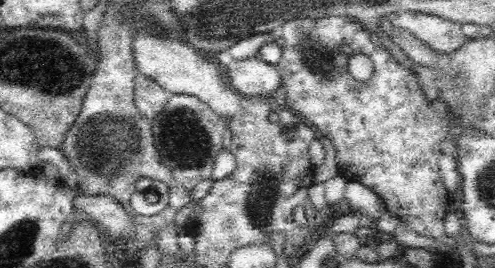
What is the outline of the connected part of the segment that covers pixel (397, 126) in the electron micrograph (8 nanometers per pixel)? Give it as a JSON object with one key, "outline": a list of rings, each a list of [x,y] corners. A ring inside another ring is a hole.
{"outline":[[[295,16],[295,18],[279,24],[279,26],[281,26],[279,28],[281,30],[281,38],[287,42],[287,46],[283,48],[283,56],[281,56],[276,67],[280,74],[283,93],[287,94],[286,102],[290,106],[290,110],[293,111],[293,114],[302,118],[309,127],[313,127],[318,135],[326,136],[331,140],[331,144],[333,144],[336,150],[336,162],[337,168],[340,171],[339,174],[343,175],[348,181],[360,182],[361,184],[365,184],[365,186],[371,187],[371,190],[383,200],[387,210],[391,214],[397,215],[401,222],[404,222],[411,230],[417,232],[417,234],[434,239],[446,239],[443,222],[446,214],[451,210],[449,206],[451,198],[448,197],[447,189],[445,189],[443,179],[439,174],[438,162],[442,155],[441,142],[449,139],[449,130],[454,121],[453,116],[448,115],[445,118],[438,116],[431,109],[431,101],[425,96],[421,85],[417,82],[417,75],[411,71],[411,68],[405,67],[403,63],[400,64],[382,44],[373,43],[369,37],[370,33],[361,28],[359,23],[353,22],[348,17],[323,17],[321,20],[316,20],[316,18],[309,18],[309,16]],[[355,52],[366,54],[373,61],[373,76],[367,82],[355,80],[349,72],[349,54],[355,54]]]}

